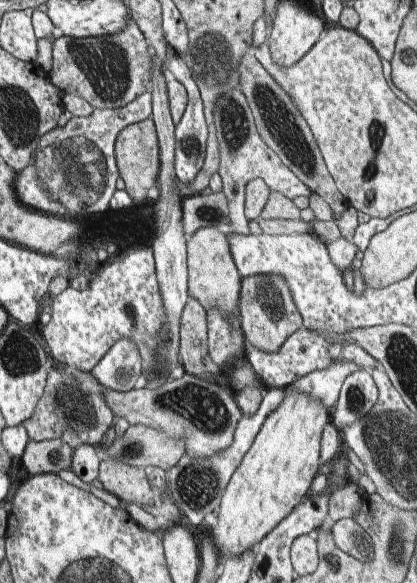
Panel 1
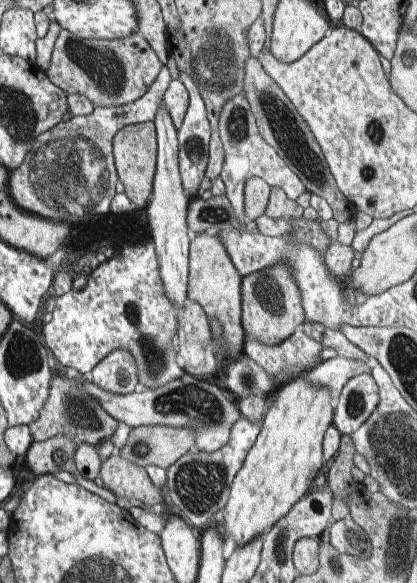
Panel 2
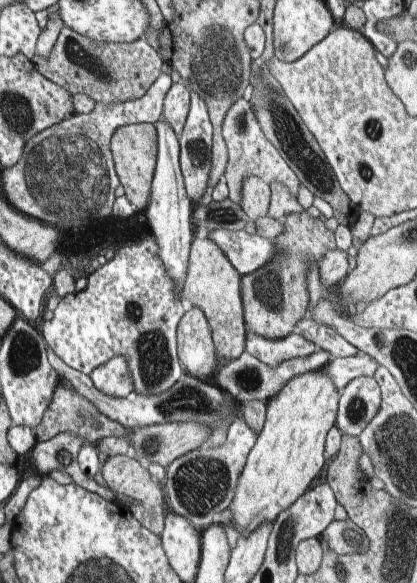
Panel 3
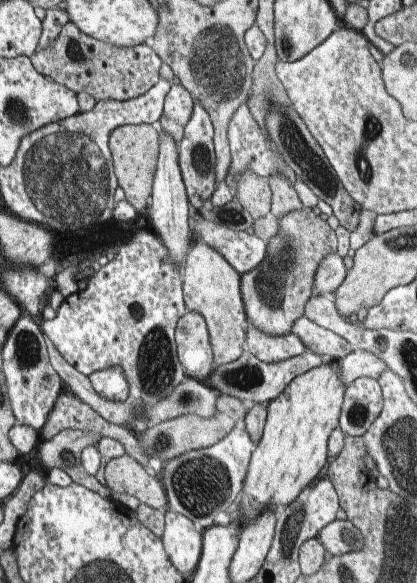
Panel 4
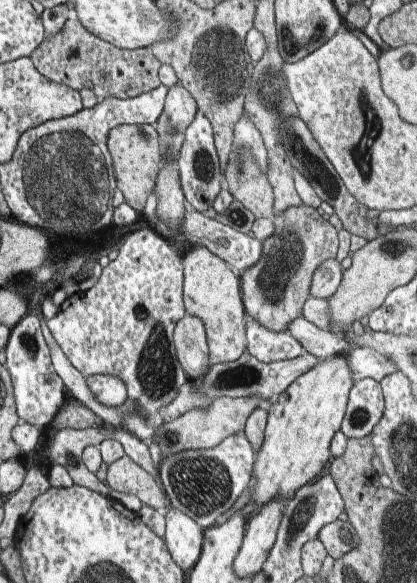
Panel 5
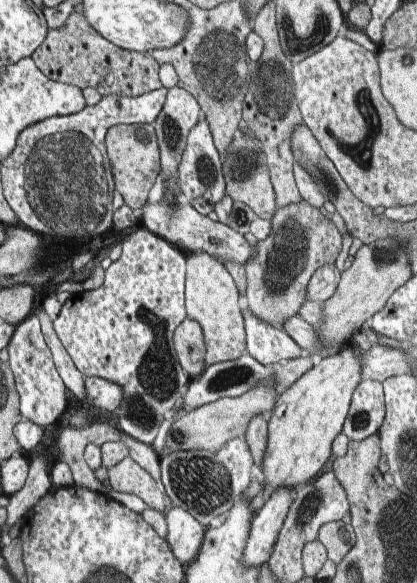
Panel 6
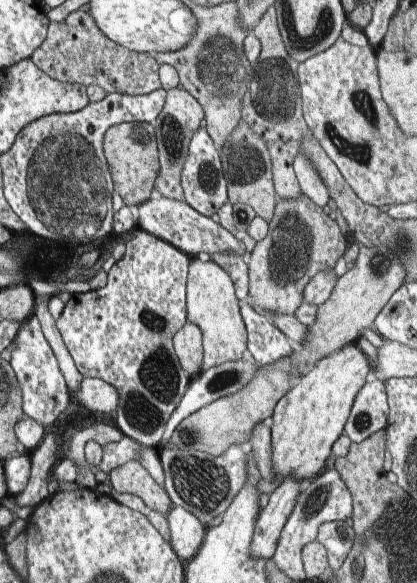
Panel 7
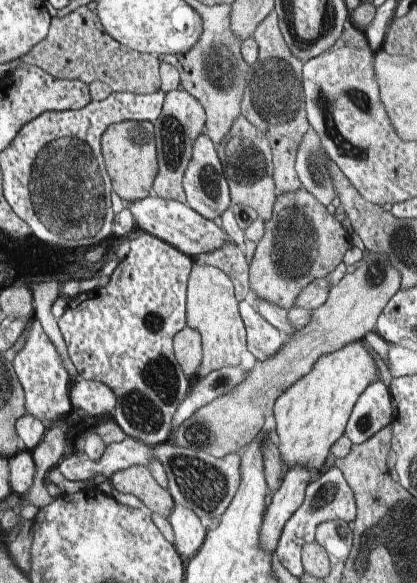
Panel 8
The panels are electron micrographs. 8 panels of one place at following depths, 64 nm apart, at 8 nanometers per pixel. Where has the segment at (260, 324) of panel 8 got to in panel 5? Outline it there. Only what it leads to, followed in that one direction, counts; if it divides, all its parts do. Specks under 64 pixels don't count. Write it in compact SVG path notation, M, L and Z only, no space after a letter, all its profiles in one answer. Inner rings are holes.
M245 313L247 351L263 363L299 357L305 348L288 332L273 331Z

